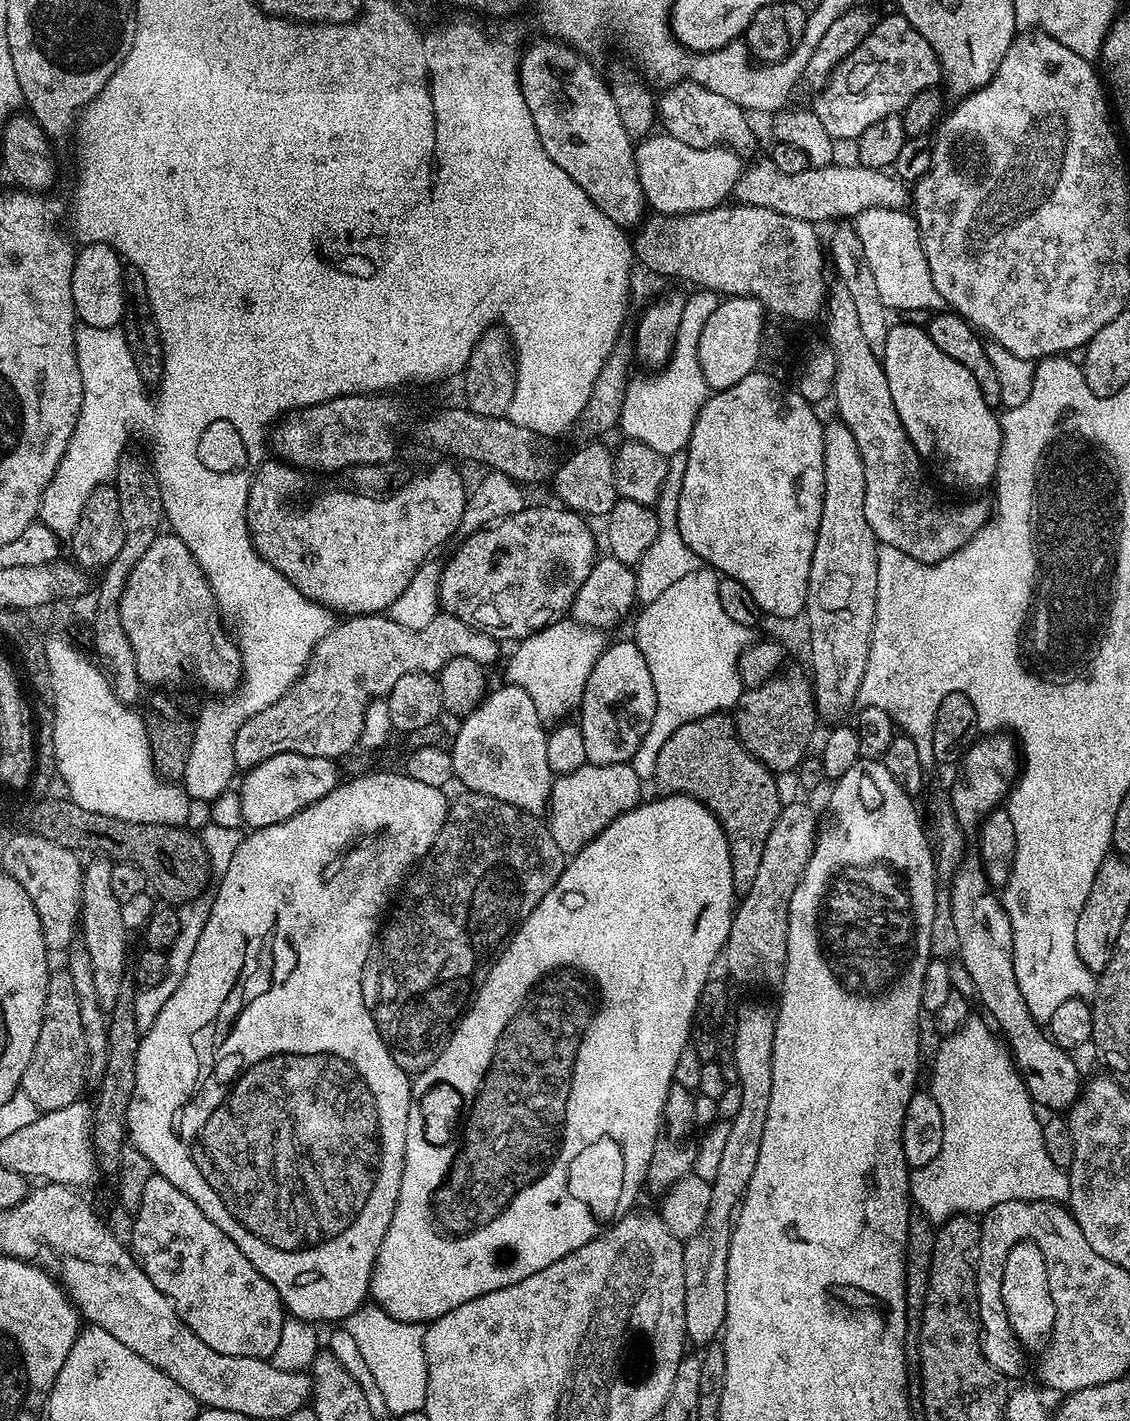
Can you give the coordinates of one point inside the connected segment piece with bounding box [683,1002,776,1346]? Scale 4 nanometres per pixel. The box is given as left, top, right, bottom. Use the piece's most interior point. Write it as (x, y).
(706, 1254)

